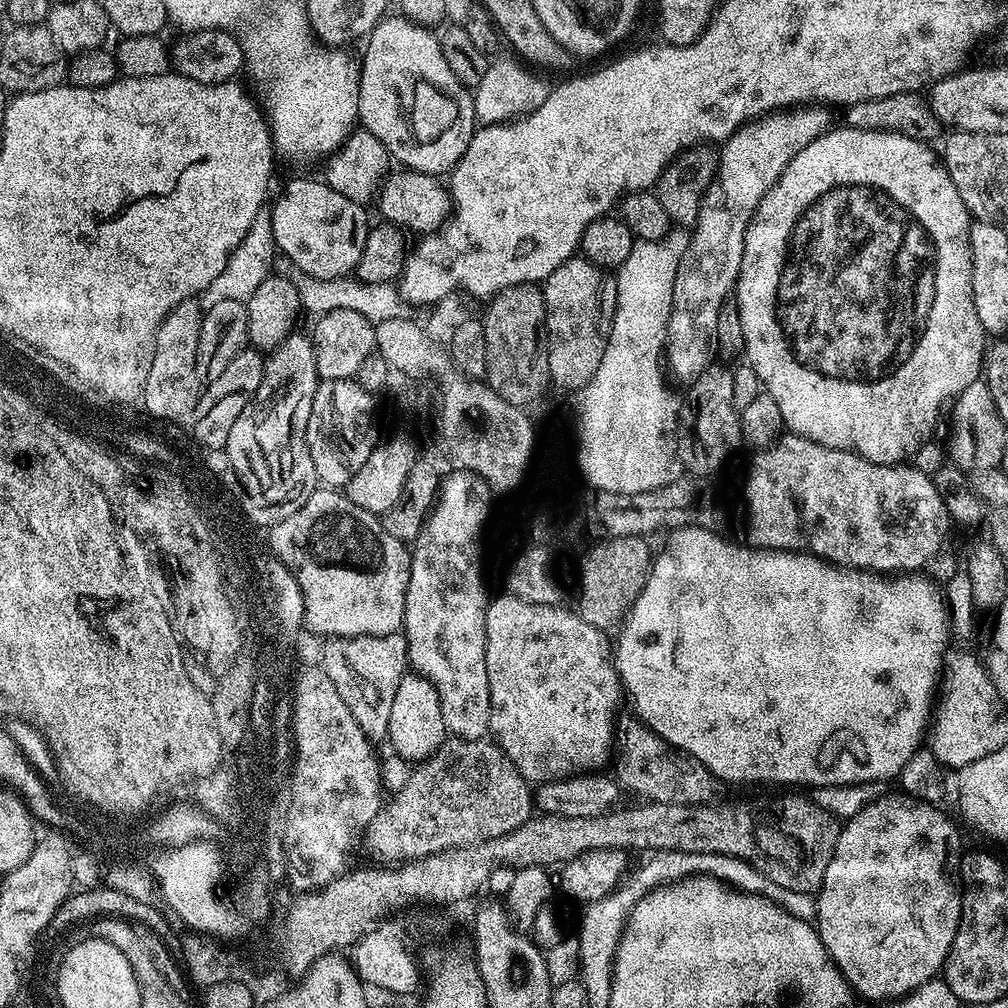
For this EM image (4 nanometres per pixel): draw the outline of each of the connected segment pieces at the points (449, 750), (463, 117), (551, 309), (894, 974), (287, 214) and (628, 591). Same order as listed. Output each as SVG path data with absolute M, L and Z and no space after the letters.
M445 739L440 749L413 771L406 786L395 789L396 797L381 807L379 814L364 831L362 845L376 859L373 861L385 860L385 865L396 866L401 862L420 860L424 856L436 855L451 848L474 847L476 844L490 842L491 839L518 830L532 819L534 811L528 787L529 781L521 776L520 771L504 757L503 750L491 739Z
M388 14L381 19L380 23L375 25L366 37L368 49L364 52L364 64L359 65L360 74L360 97L358 98L359 123L362 125L363 131L374 134L374 138L378 138L378 142L382 142L382 146L386 146L389 157L393 161L396 160L397 165L403 166L405 169L414 172L430 172L433 174L447 173L462 158L462 154L468 149L468 143L472 141L472 132L468 128L468 116L470 120L470 92L469 89L459 80L454 78L454 70L450 70L450 66L446 66L446 54L442 54L442 46L440 45L440 37L431 27L423 24L416 24L403 14Z
M573 258L551 272L543 281L542 291L549 381L560 388L577 390L590 381L591 372L602 360L616 313L616 277L607 268Z
M892 792L889 796L880 794L860 809L860 812L853 814L846 820L840 829L840 837L837 839L836 849L826 867L825 878L821 882L821 888L816 901L816 920L814 927L820 934L820 940L826 946L830 958L836 963L836 968L852 985L855 995L868 1000L889 1000L895 1002L923 987L928 980L937 979L941 975L944 963L950 952L950 946L954 942L954 934L960 921L960 894L958 887L958 864L952 861L952 847L956 844L956 828L948 821L948 816L937 805L925 803L912 794L899 796Z
M317 180L290 181L276 205L270 208L276 247L281 257L289 256L296 266L314 278L347 277L362 258L370 220L361 205L338 194L327 182Z
M643 535L601 539L581 558L576 568L574 608L590 626L601 630L615 629L627 616L652 563L654 552L648 549L647 542Z

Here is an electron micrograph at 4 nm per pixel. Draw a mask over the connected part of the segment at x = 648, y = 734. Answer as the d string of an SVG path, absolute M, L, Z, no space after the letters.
M630 716L614 730L614 764L622 785L640 794L647 801L674 805L712 804L723 785L715 775L683 749L674 749L668 741L643 727L639 719Z

